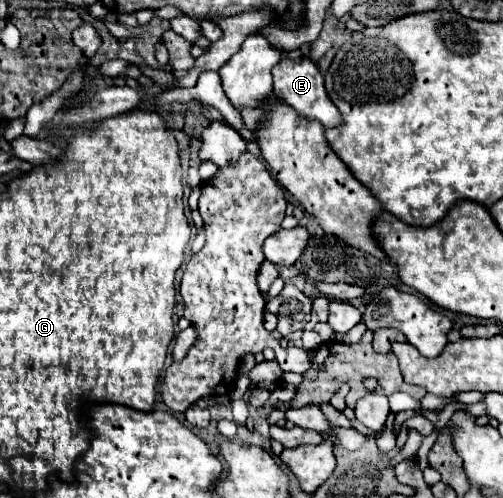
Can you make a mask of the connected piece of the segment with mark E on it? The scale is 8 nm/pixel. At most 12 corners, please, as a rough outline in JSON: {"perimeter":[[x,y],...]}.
{"perimeter":[[282,59],[274,95],[324,127],[342,123],[308,59]]}

